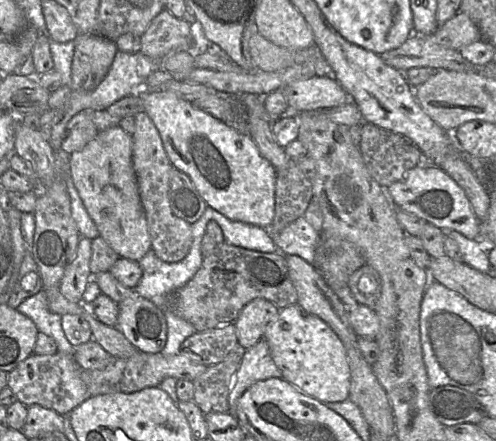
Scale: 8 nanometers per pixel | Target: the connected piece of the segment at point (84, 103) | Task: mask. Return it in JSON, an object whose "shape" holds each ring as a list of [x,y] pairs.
{"shape":[[[117,51],[114,61],[103,81],[89,93],[73,93],[71,99],[66,107],[66,115],[53,129],[52,135],[49,139],[51,148],[61,148],[61,142],[65,134],[68,122],[81,111],[103,111],[108,109],[112,104],[120,99],[139,94],[140,90],[144,88],[147,77],[152,73],[162,68],[162,62],[152,60],[143,55],[140,51],[134,54]]]}

